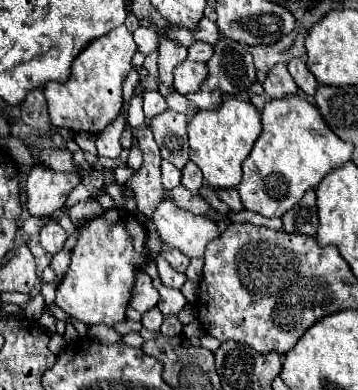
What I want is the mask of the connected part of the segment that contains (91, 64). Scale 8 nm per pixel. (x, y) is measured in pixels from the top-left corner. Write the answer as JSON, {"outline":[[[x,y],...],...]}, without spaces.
{"outline":[[[126,26],[92,40],[72,62],[72,72],[66,82],[46,82],[42,88],[52,124],[72,132],[102,132],[122,108],[122,82],[130,72],[130,62],[136,52],[132,32]]]}

